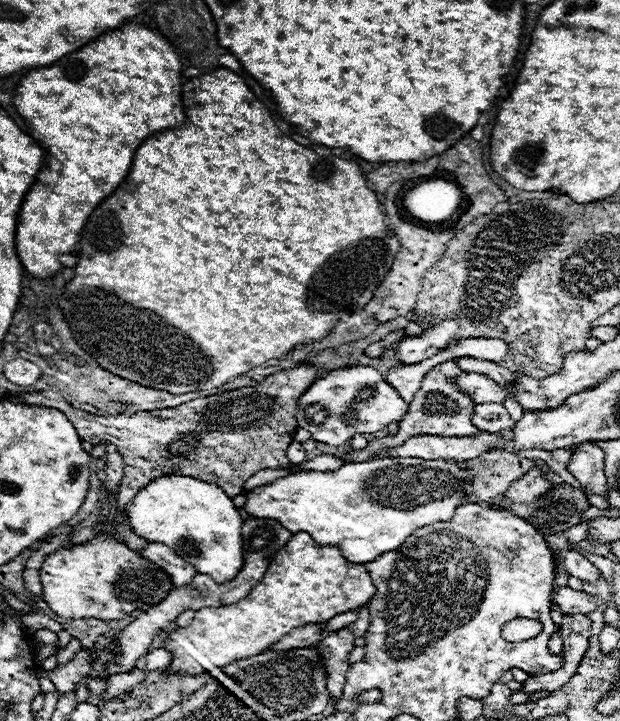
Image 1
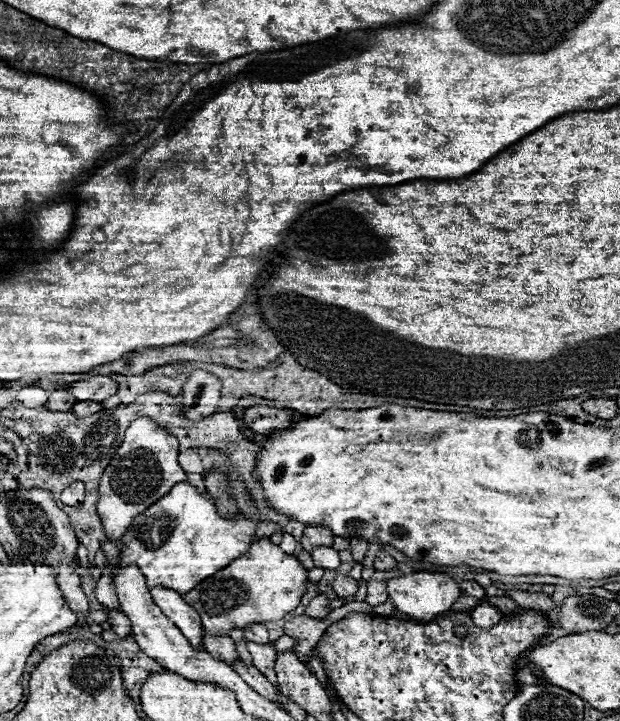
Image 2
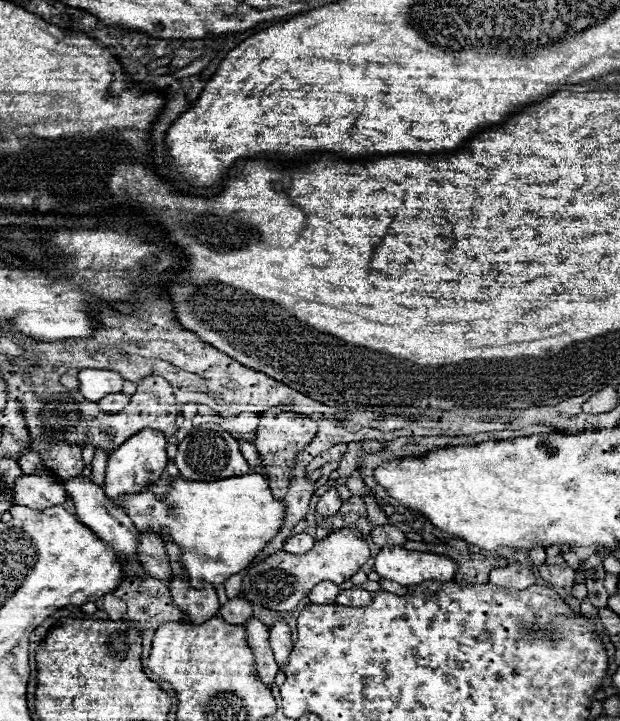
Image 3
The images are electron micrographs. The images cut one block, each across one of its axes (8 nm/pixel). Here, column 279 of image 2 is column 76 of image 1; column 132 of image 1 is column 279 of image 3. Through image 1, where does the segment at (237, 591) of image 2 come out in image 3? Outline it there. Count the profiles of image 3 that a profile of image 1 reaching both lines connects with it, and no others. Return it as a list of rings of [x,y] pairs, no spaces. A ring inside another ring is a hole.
[[[344,526],[330,532],[326,538],[316,540],[314,548],[310,548],[310,552],[306,552],[304,556],[280,550],[268,556],[262,564],[252,566],[242,574],[242,596],[252,604],[260,604],[276,612],[292,612],[318,582],[330,580],[334,584],[342,584],[344,580],[350,580],[360,570],[360,566],[368,562],[368,558],[370,546],[366,538],[362,538],[356,526]]]

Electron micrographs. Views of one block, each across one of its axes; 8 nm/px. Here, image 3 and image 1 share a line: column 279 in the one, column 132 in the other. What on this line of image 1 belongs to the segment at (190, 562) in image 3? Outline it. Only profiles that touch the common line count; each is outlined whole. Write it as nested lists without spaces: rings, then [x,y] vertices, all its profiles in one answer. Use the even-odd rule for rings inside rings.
[[[160,476],[156,480],[150,480],[132,502],[126,504],[126,518],[130,520],[130,528],[134,534],[142,536],[146,542],[160,542],[170,546],[178,552],[186,562],[190,562],[200,574],[208,574],[216,582],[228,582],[232,580],[238,570],[242,568],[242,516],[232,504],[232,498],[228,498],[222,488],[196,480],[186,476]]]

